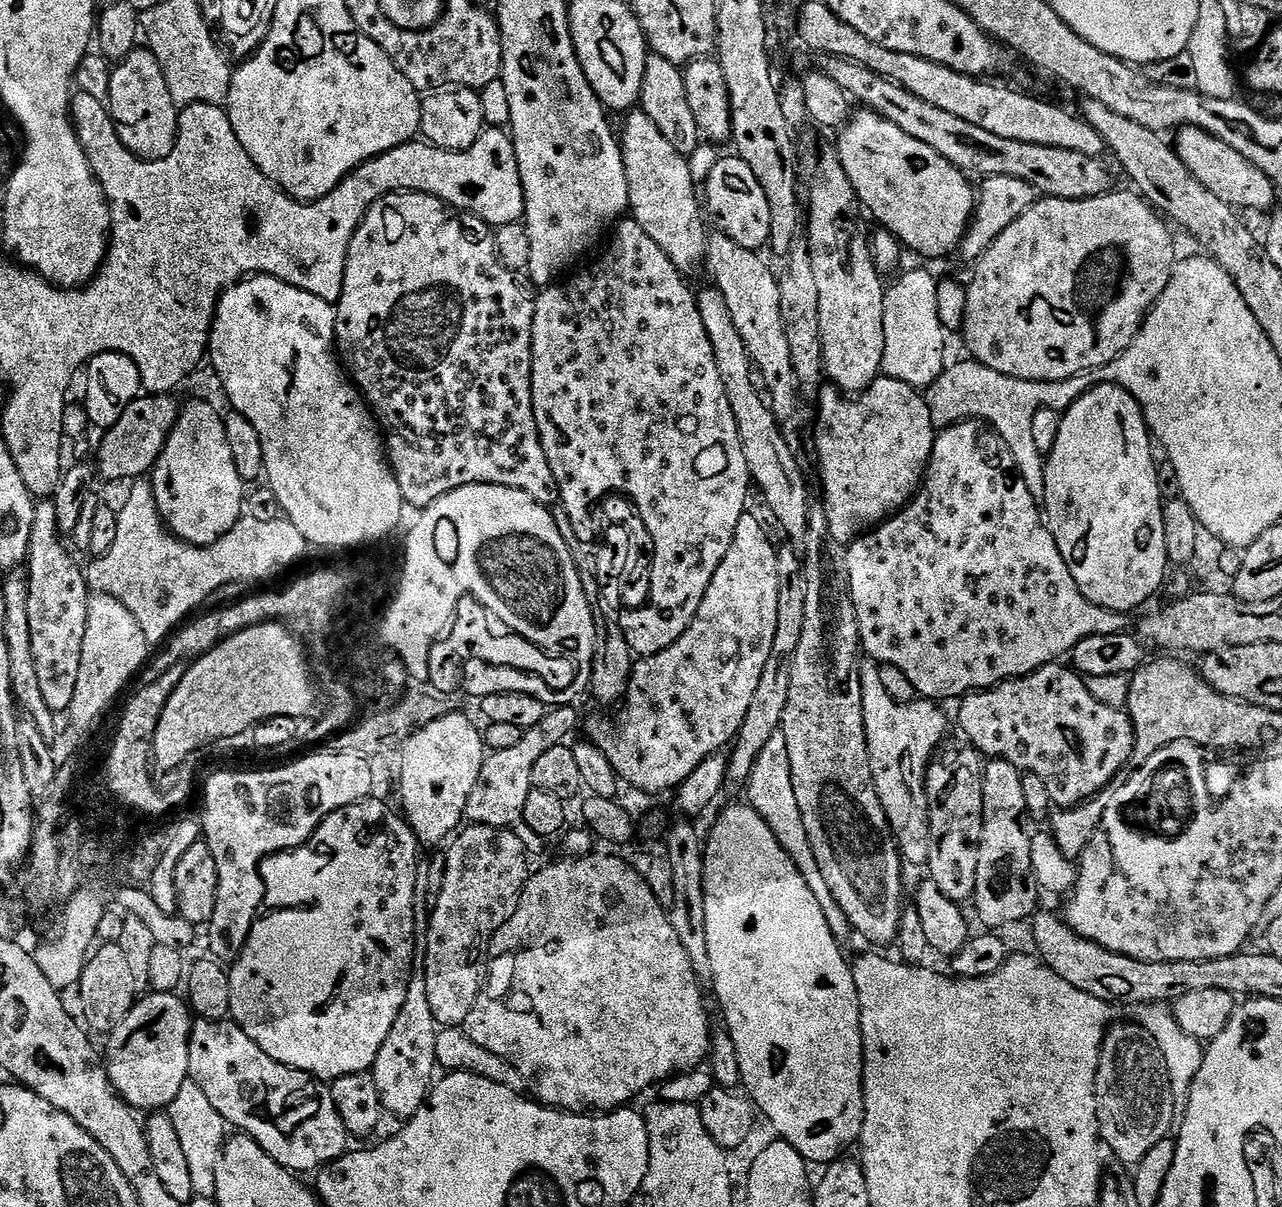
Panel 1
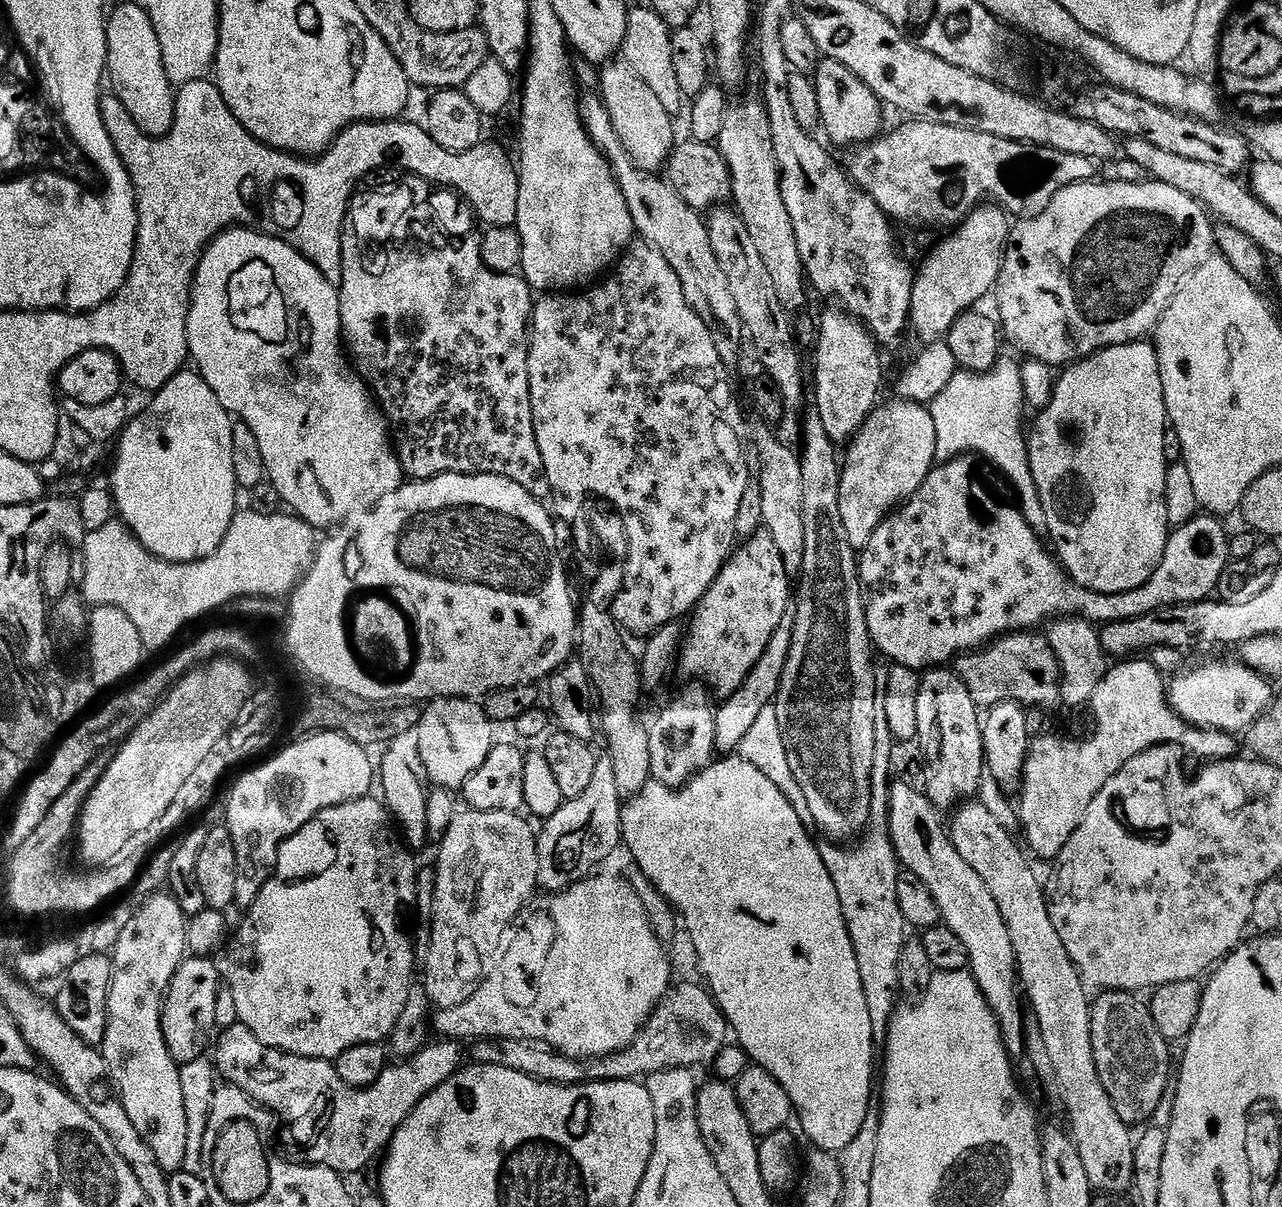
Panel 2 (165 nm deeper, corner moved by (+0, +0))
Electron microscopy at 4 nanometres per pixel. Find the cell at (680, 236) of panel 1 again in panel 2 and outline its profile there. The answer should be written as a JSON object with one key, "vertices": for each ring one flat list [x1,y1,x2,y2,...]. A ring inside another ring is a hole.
{"vertices":[[609,63,600,76,600,96,604,99,608,120,613,130,620,135,620,144,628,151,625,153,630,159,647,172,659,173,668,163,669,152,678,143,676,132,672,129,673,113,662,106,662,101,651,92,646,82,642,82,642,78,638,78,638,74,634,74,628,63,616,63]]}

